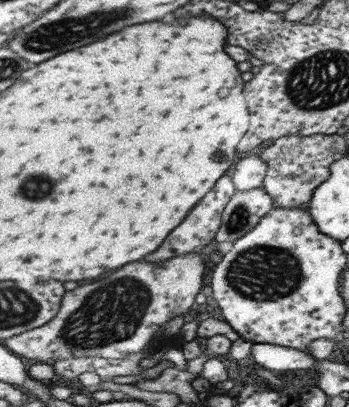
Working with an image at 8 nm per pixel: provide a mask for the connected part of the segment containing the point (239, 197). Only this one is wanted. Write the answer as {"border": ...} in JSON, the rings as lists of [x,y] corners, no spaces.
{"border":[[[262,188],[245,191],[245,193],[236,190],[235,195],[229,199],[222,211],[221,227],[214,237],[214,245],[220,241],[236,242],[241,236],[249,234],[249,231],[253,231],[253,227],[256,227],[263,216],[267,215],[273,208],[273,199]]]}

